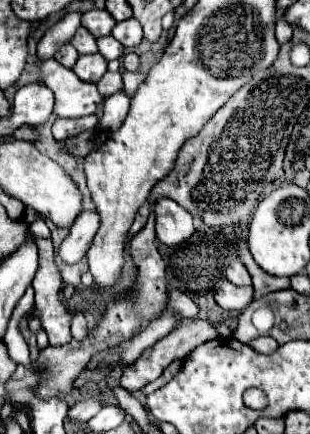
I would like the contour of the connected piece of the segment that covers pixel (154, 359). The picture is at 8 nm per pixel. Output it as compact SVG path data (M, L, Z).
M189 320L189 322L183 322L183 324L179 324L179 326L175 326L173 330L171 330L171 334L167 334L163 340L159 340L155 346L151 346L151 348L147 348L143 354L141 354L141 358L133 364L133 366L129 366L127 370L125 370L125 374L123 374L123 378L121 378L121 386L125 388L125 390L129 390L129 392L135 392L135 390L139 390L139 388L143 388L145 384L149 384L149 382L153 382L155 378L159 378L161 376L161 372L173 362L173 360L183 360L191 350L195 350L199 344L203 344L203 342L209 342L209 340L215 340L219 334L217 334L217 330L213 328L213 324L209 324L209 322L205 322L205 320Z

